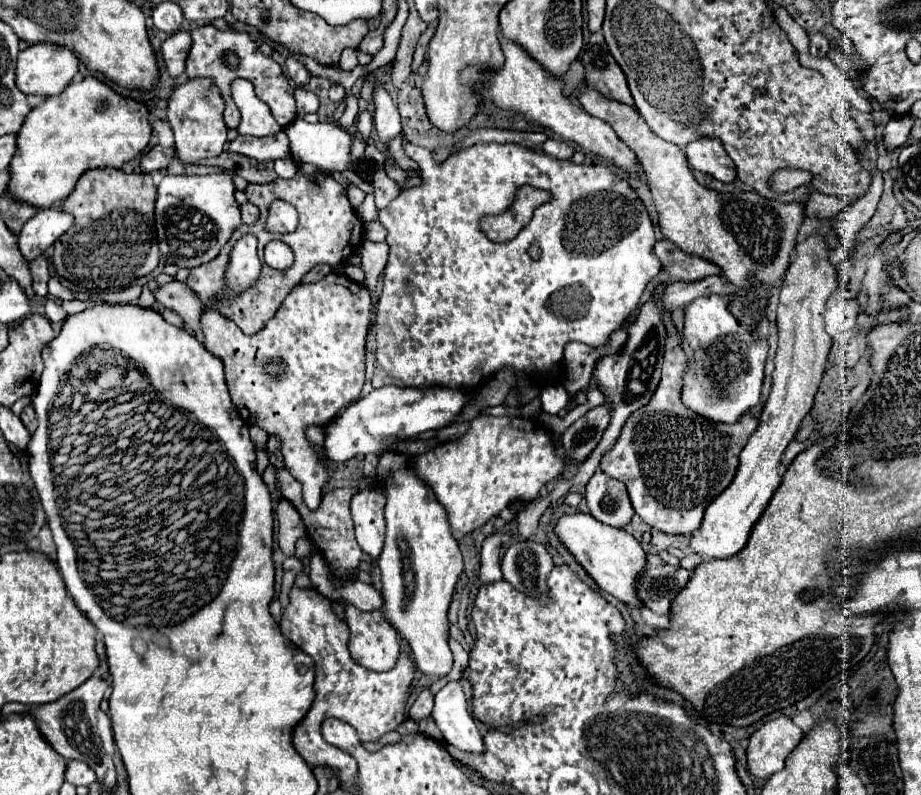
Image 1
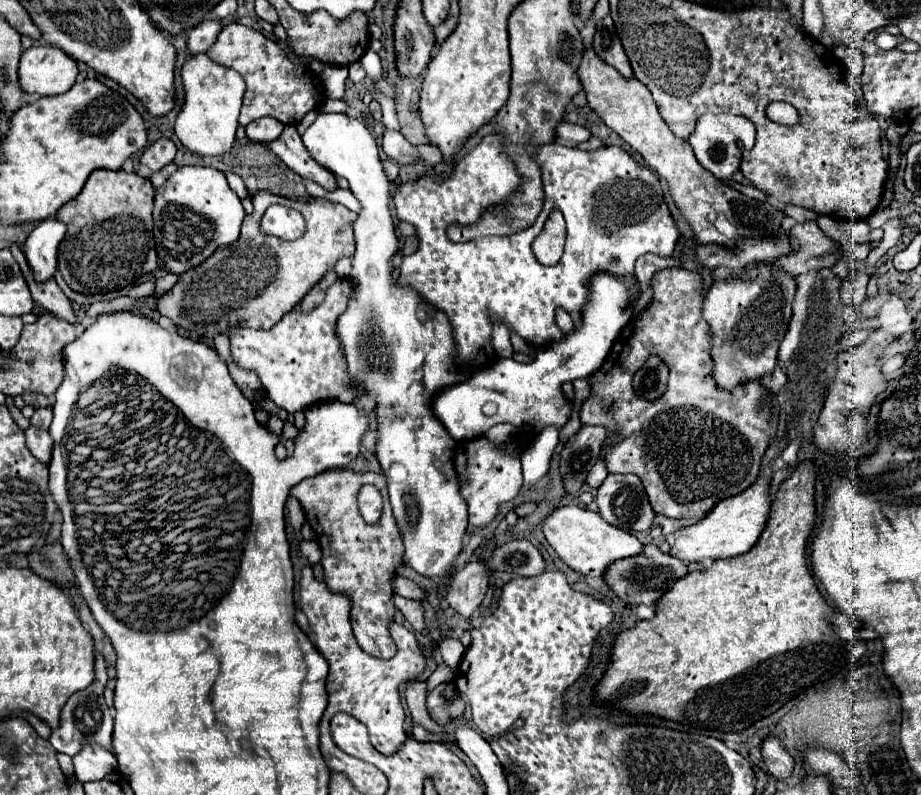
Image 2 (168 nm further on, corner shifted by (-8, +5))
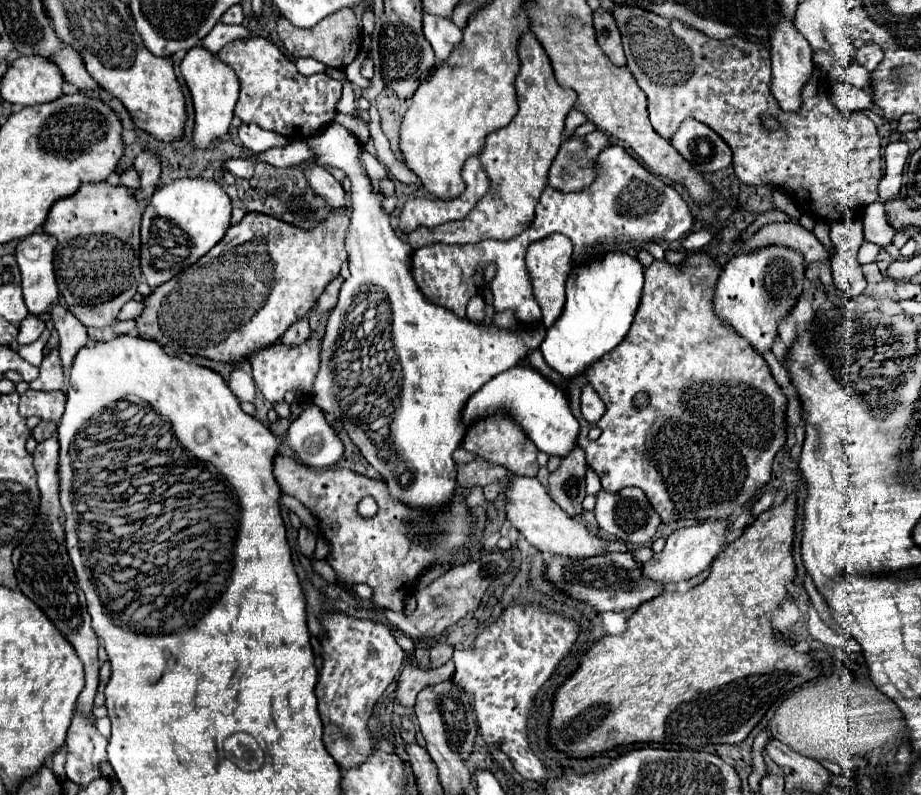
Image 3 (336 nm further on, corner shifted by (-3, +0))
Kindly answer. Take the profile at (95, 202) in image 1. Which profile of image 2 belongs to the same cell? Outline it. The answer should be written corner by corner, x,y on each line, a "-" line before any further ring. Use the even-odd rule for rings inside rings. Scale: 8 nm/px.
97,169
89,175
83,191
57,211
57,219
67,225
65,239
59,245
59,271
73,291
83,295
111,293
149,279
149,275
157,269
151,219
153,197
155,189
149,179
143,179
137,173

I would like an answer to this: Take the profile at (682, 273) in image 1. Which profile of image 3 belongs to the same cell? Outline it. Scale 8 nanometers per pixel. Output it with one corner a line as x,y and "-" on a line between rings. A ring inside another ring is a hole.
782,222
782,224
766,224
754,236
744,238
738,246
738,252
750,254
754,250
766,246
786,246
804,256
804,266
808,268
812,262
822,262
828,258
828,250
818,244
816,236
802,228
798,222

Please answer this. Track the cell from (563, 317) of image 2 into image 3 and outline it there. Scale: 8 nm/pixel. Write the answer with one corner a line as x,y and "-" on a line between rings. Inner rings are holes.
550,234
542,240
532,242
528,248
526,266
528,266
528,272
532,276
534,296
542,308
542,314
544,314
542,320
544,320
546,328
550,328
564,310
564,300
566,300
564,298
564,282
572,270
570,258
572,258
572,242
570,242
570,238
566,238
562,234

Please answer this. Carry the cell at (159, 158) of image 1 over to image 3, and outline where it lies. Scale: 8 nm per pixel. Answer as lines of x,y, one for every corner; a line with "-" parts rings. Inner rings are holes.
144,150
136,156
134,168
140,176
140,190
136,190
134,196
142,198
142,200
150,200
150,196
154,194
154,186
160,178
160,170
162,170
160,156
152,150

